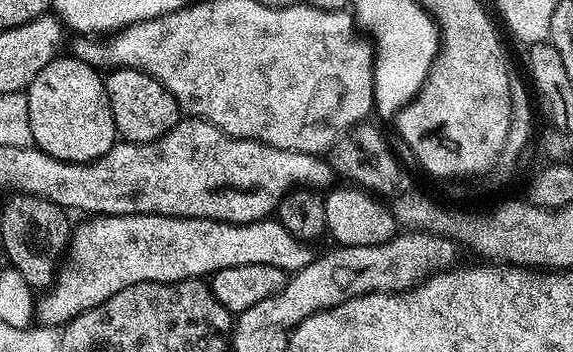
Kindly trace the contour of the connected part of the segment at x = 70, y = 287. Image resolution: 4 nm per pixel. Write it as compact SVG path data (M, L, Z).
M99 215L86 218L86 223L76 224L72 232L67 258L64 260L62 271L56 286L48 292L45 300L41 299L39 303L39 319L42 324L47 326L61 327L71 322L76 315L81 315L87 309L107 301L107 297L115 297L119 289L127 289L127 285L139 285L140 283L174 283L184 279L199 279L212 276L213 272L219 269L231 269L231 265L275 265L275 269L283 269L287 273L301 271L313 262L315 252L312 251L310 244L299 236L291 234L284 225L277 222L276 218L254 219L252 223L226 223L219 219L176 219L170 215Z

